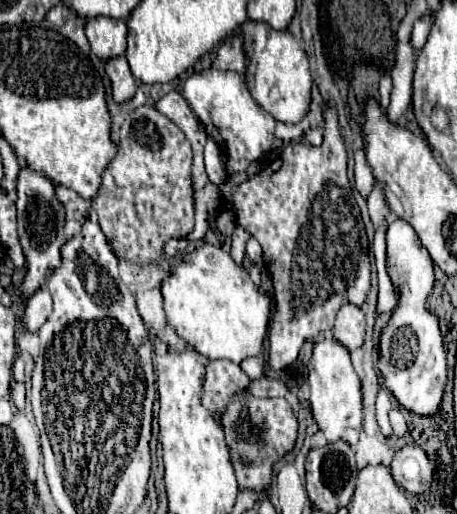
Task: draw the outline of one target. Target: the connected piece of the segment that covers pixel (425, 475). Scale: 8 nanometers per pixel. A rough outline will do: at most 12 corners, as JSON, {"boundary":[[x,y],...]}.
{"boundary":[[416,447],[398,449],[390,471],[408,493],[432,479],[430,459]]}

